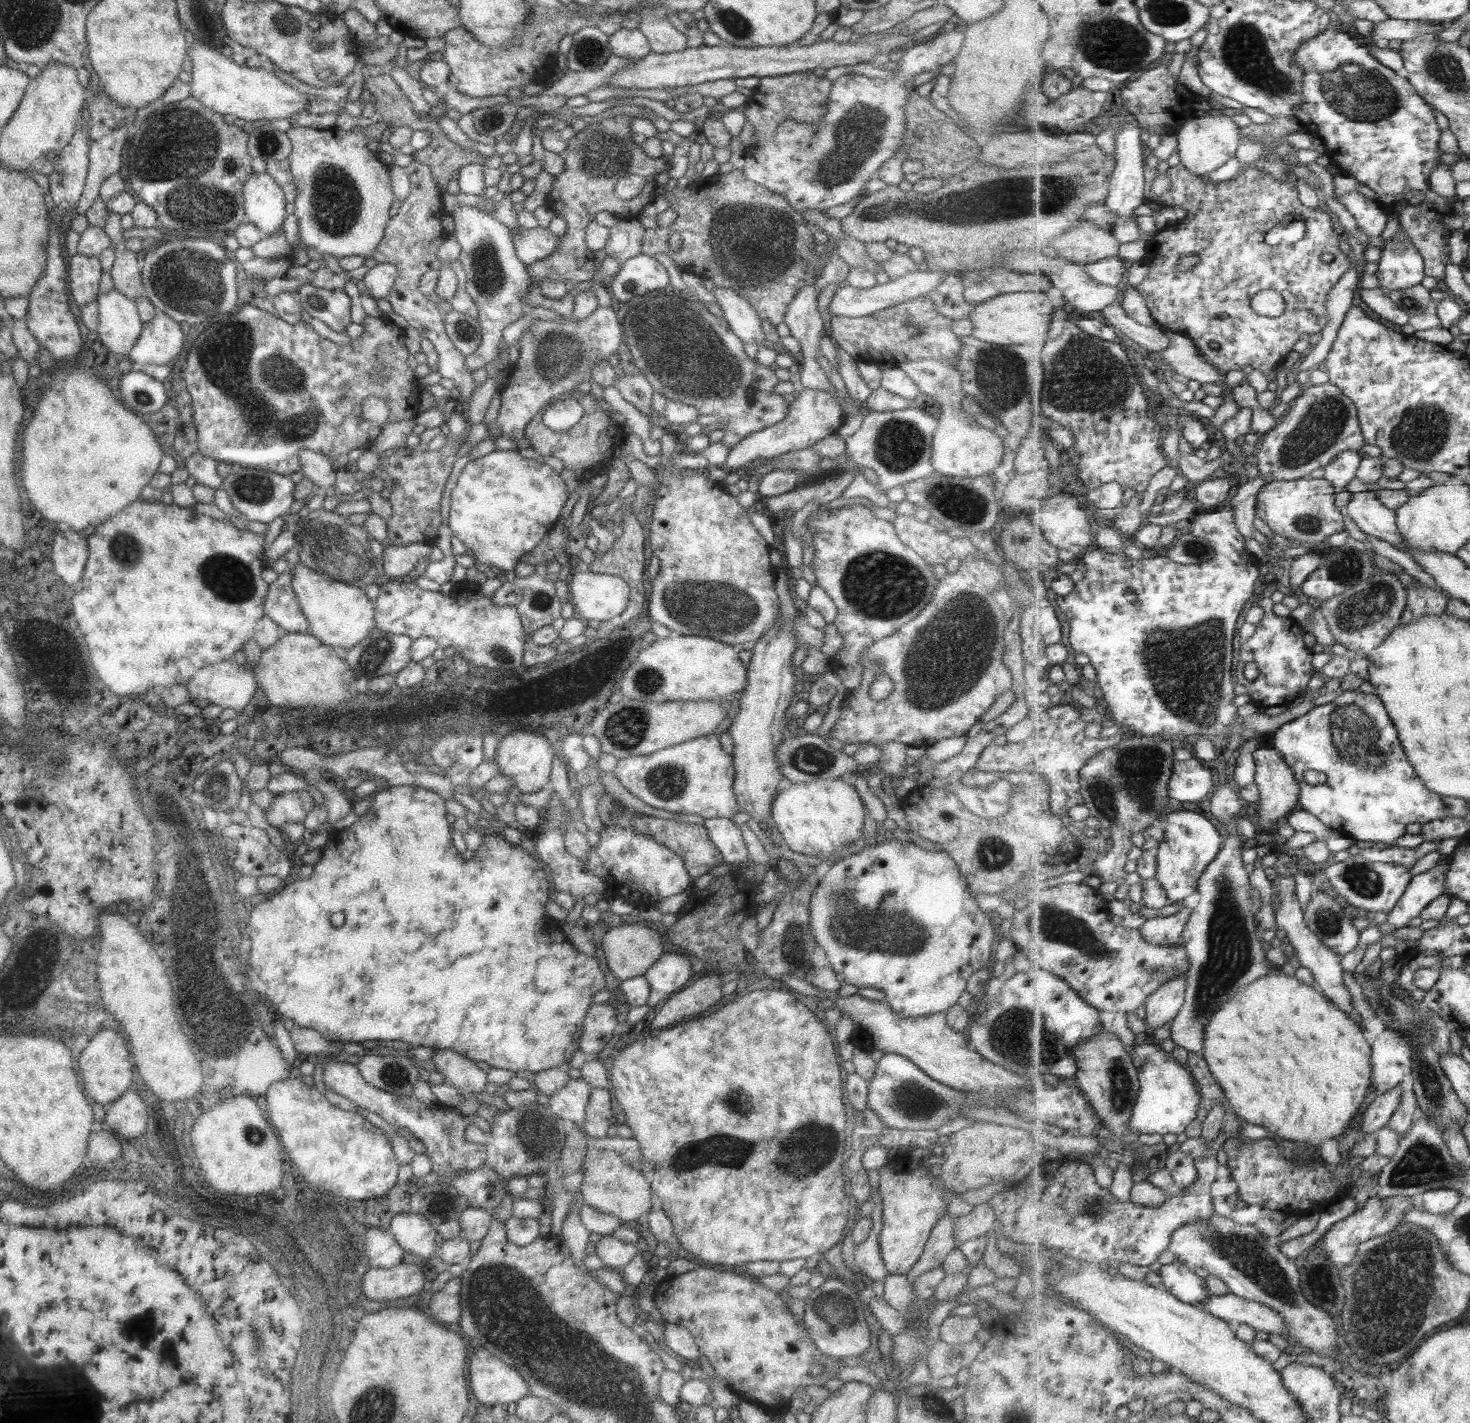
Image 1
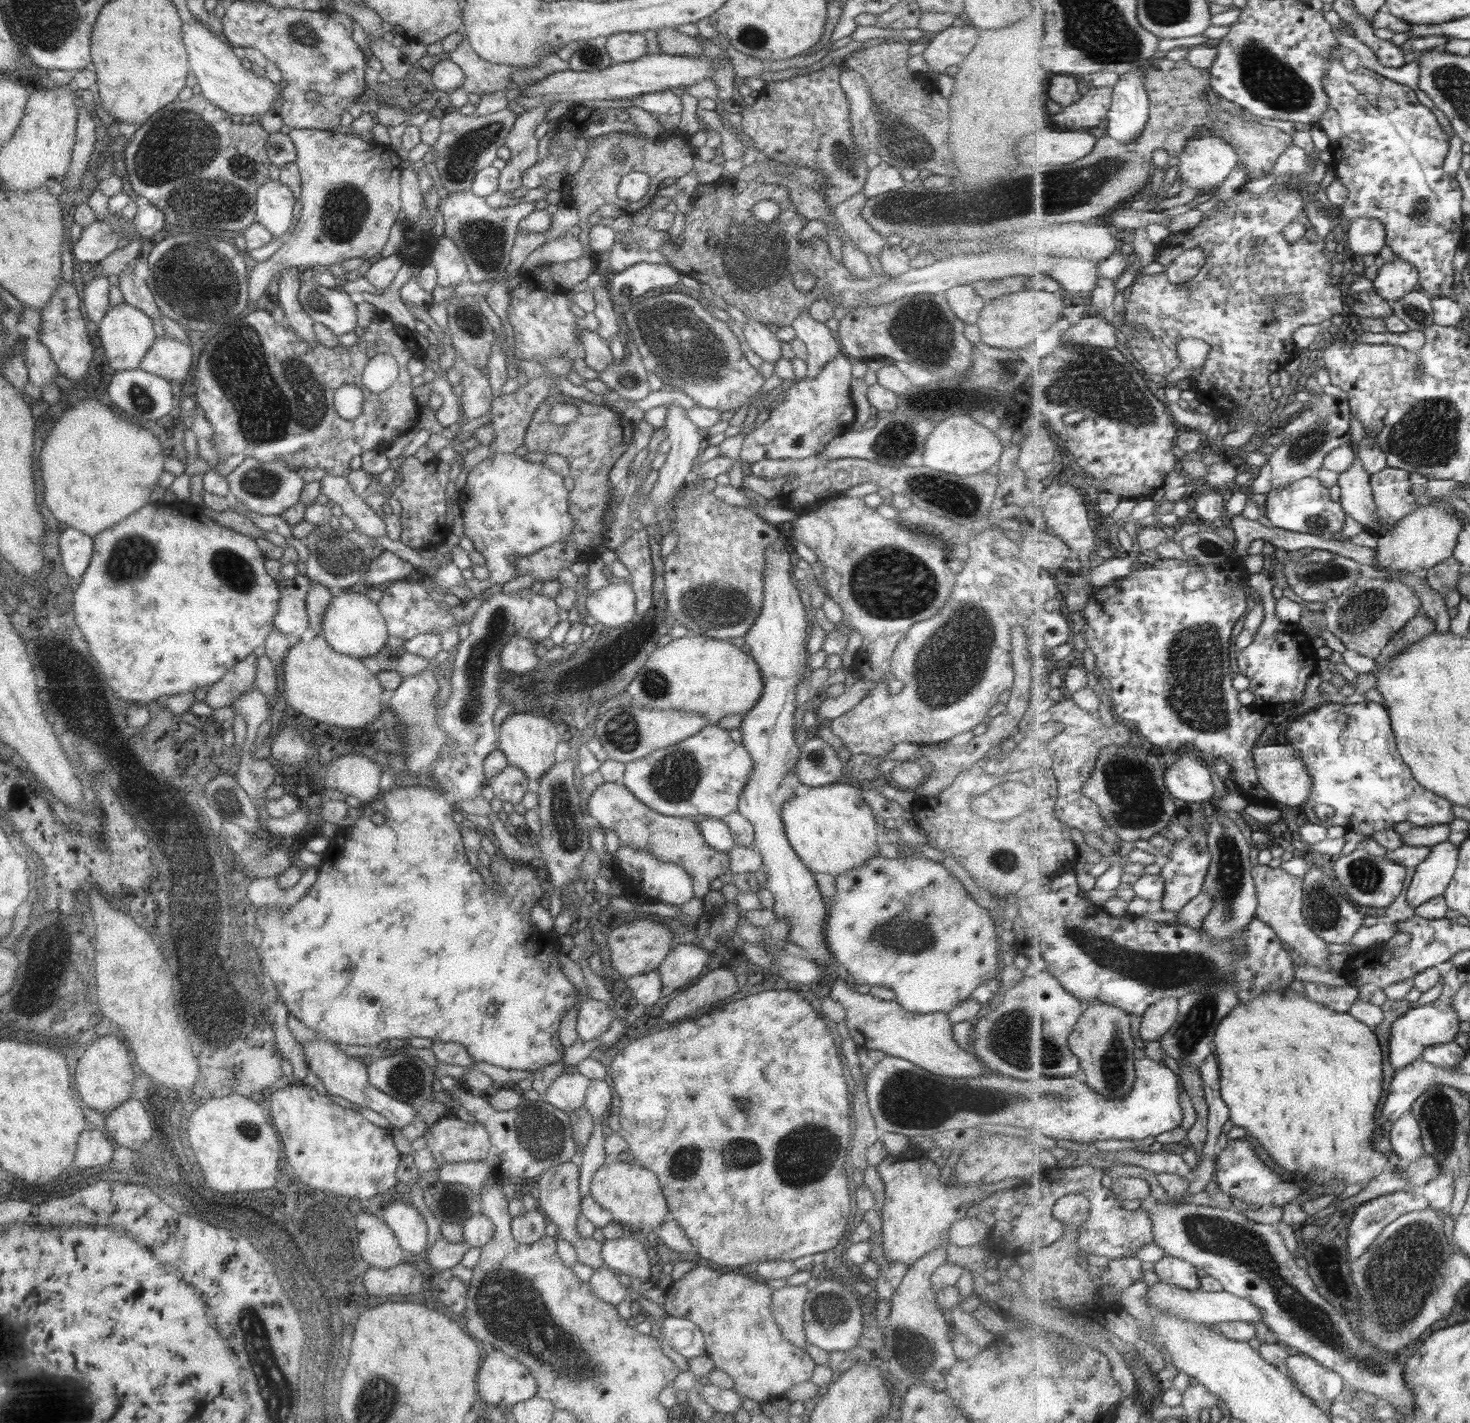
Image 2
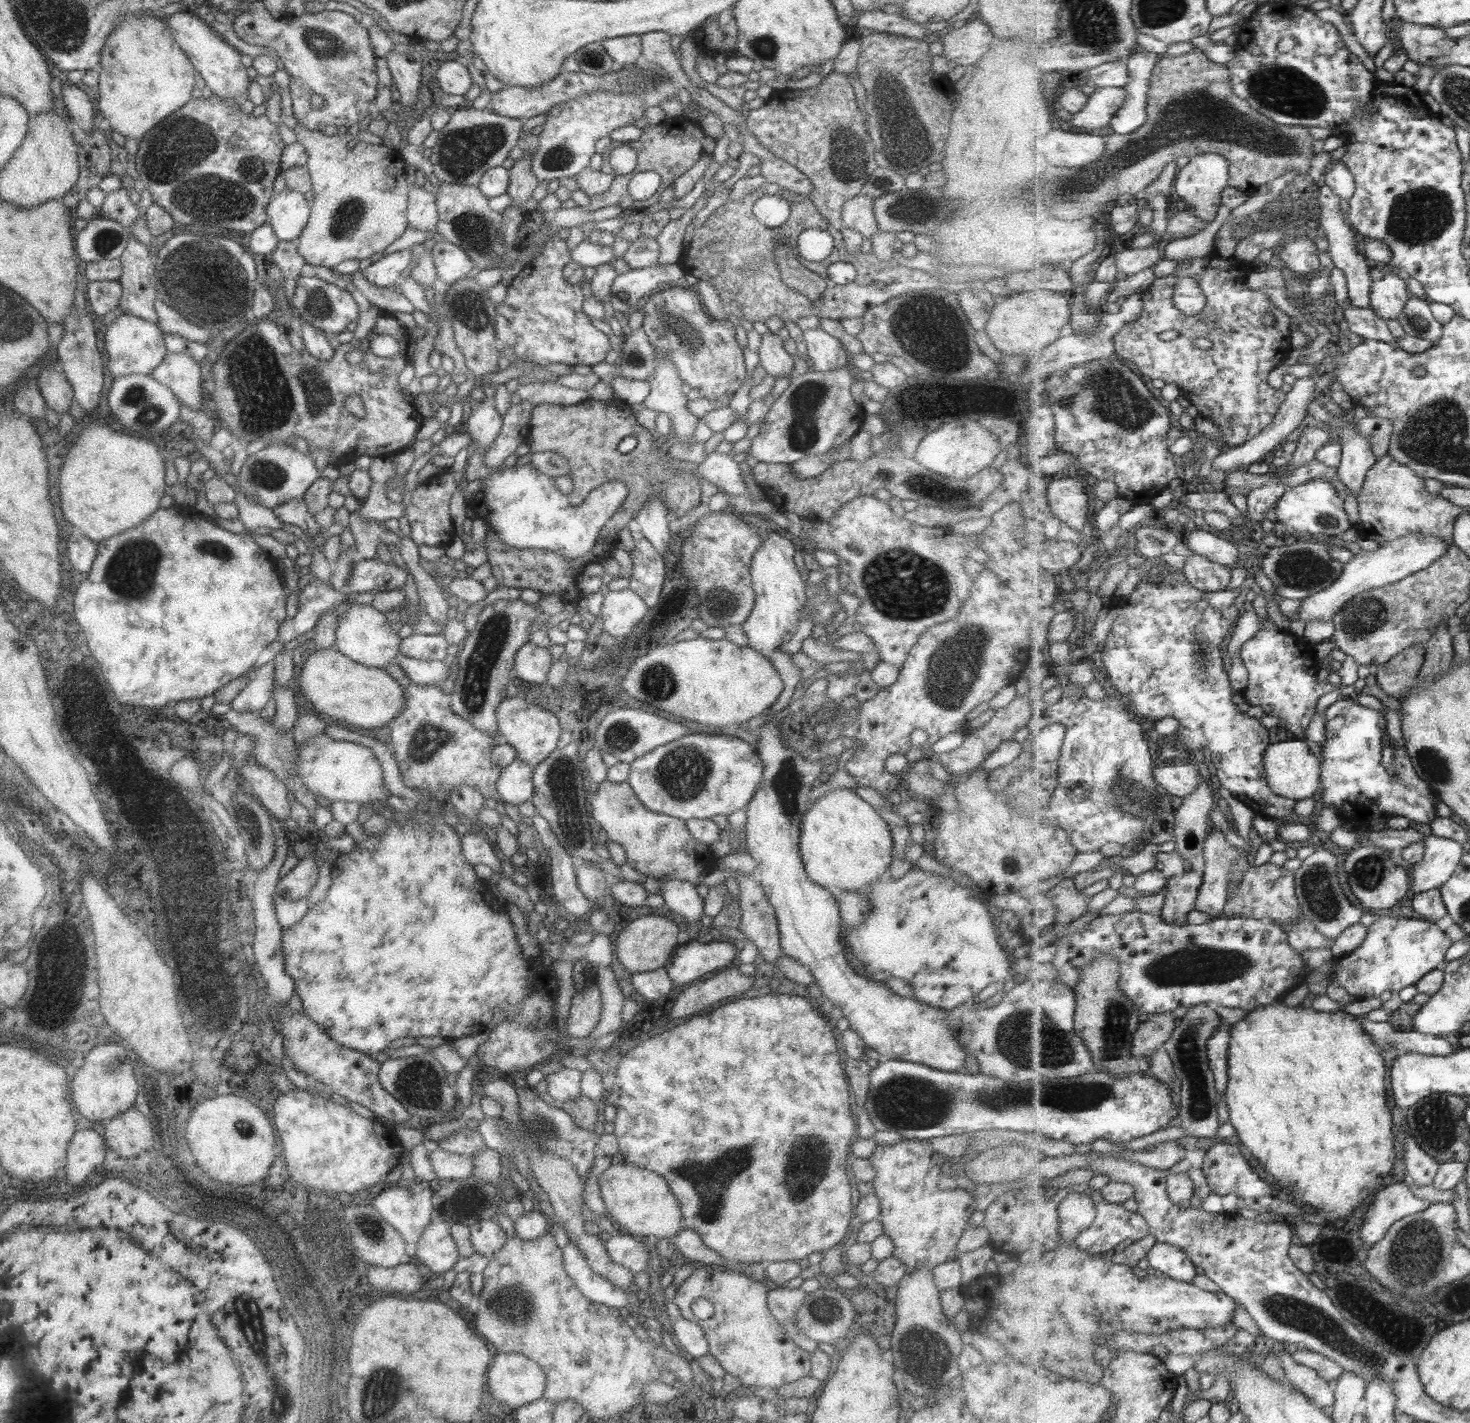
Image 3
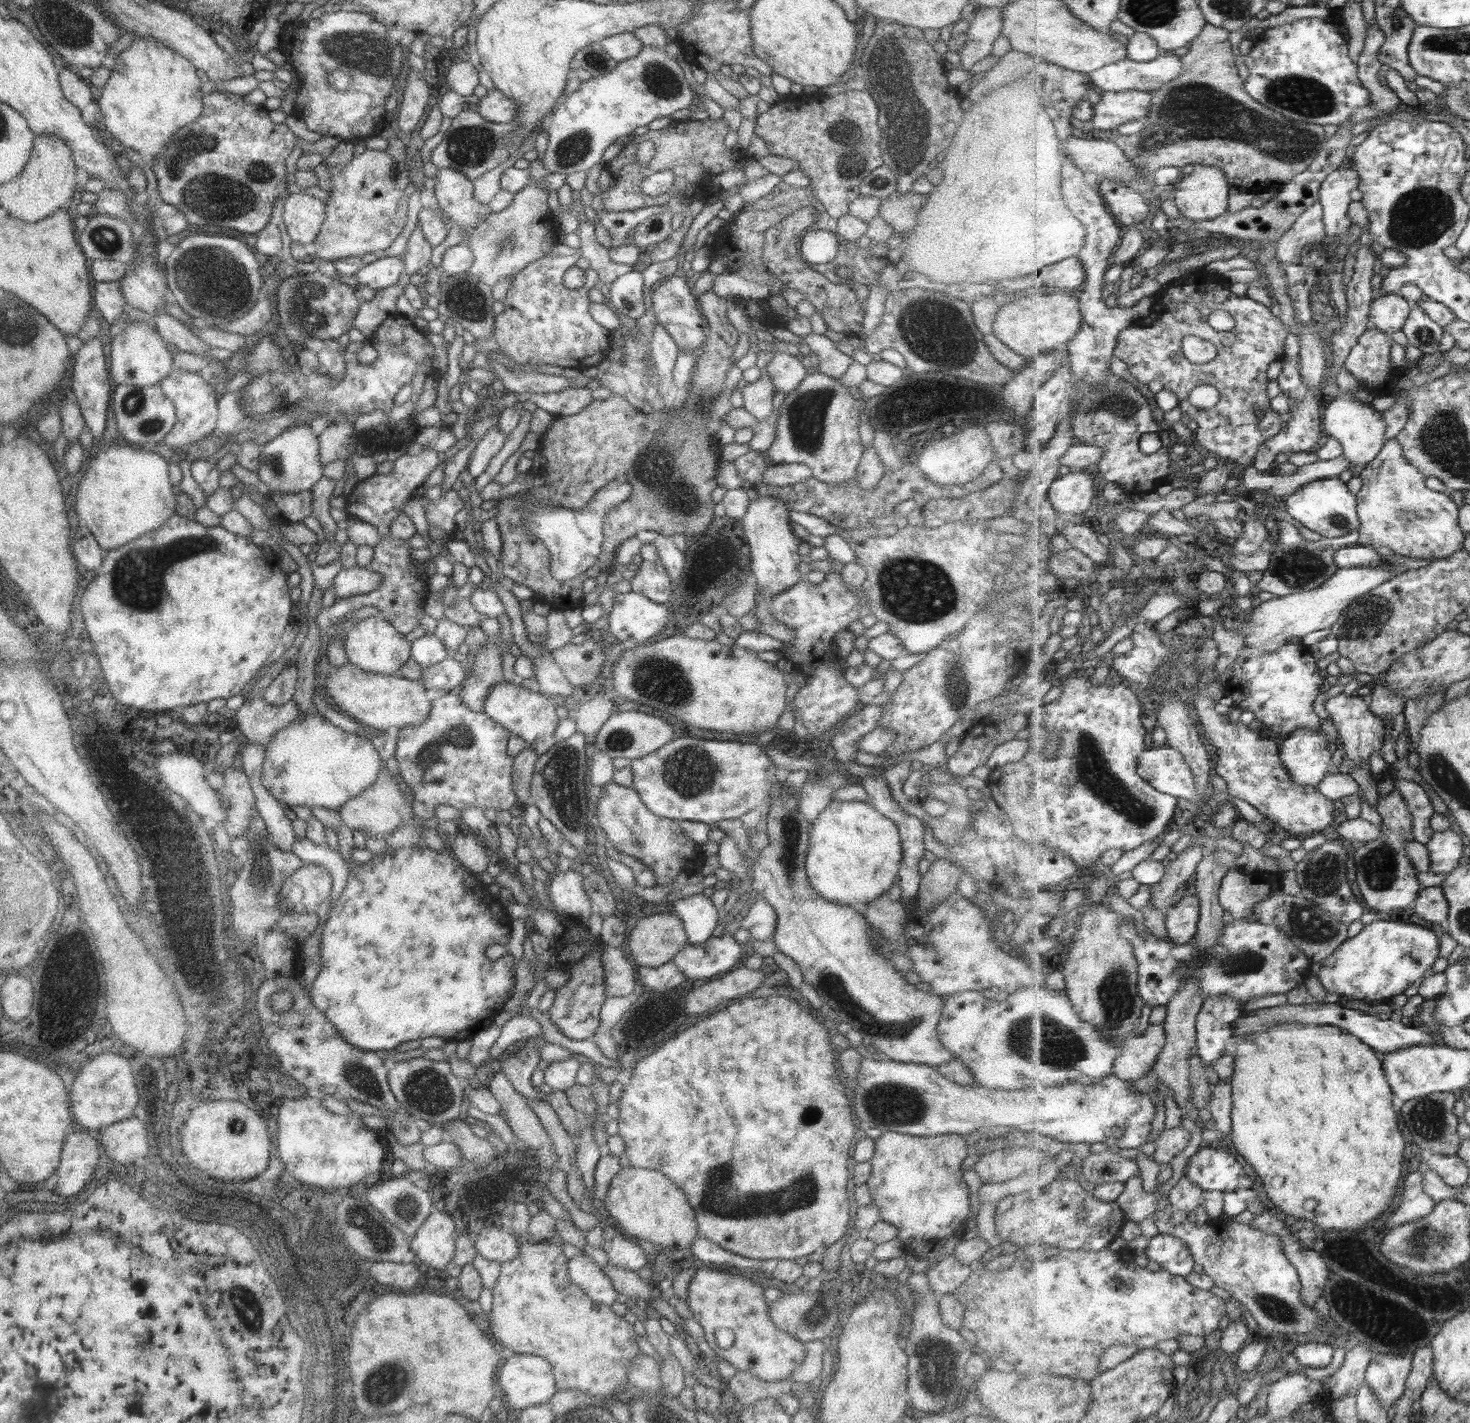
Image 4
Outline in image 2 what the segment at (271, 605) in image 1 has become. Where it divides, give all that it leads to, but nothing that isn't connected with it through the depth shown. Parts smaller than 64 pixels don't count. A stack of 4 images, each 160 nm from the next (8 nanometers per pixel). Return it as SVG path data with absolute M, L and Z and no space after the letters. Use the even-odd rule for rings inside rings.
M305 575L282 578L276 583L279 593L278 609L273 617L273 628L283 636L291 638L294 642L309 626L305 610L305 595L311 581Z

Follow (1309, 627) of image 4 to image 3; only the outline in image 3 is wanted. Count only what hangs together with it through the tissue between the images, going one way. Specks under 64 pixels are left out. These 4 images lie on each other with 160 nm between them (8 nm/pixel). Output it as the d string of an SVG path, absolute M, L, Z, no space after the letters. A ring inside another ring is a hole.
M1419 533L1419 535L1409 535L1409 537L1397 538L1379 544L1376 551L1361 551L1361 553L1355 554L1347 564L1344 564L1343 572L1333 586L1301 601L1298 608L1298 618L1305 623L1305 626L1307 622L1312 620L1333 621L1336 614L1351 599L1363 592L1396 584L1412 574L1417 574L1420 570L1425 570L1433 562L1438 561L1449 547L1450 545L1442 538Z

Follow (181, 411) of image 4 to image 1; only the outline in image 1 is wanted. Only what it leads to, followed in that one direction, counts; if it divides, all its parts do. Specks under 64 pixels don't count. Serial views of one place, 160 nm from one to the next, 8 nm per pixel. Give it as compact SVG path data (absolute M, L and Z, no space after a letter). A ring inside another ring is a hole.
M157 312L149 321L142 323L136 343L131 347L128 358L135 368L145 364L172 366L183 348L183 335L179 323Z

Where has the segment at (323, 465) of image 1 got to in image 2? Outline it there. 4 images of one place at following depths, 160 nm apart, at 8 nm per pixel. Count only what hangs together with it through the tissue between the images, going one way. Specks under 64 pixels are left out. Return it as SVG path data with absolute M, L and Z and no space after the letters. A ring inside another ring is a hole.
M326 474L319 481L320 494L339 506L342 516L353 523L354 532L367 538L386 536L383 520L364 502L363 497L355 495L345 477Z

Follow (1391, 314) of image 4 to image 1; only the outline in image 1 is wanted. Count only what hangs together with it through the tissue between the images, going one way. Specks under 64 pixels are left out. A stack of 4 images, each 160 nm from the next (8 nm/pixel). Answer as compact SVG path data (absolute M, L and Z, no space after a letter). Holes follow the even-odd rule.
M1400 229L1387 241L1377 263L1376 278L1386 291L1417 286L1426 275L1425 259Z

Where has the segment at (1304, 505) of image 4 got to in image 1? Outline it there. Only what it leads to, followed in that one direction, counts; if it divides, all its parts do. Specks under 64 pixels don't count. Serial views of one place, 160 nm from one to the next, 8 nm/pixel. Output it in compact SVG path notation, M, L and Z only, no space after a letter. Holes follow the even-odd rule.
M1304 477L1291 481L1271 481L1261 489L1261 493L1257 497L1257 516L1269 526L1273 534L1287 538L1287 540L1297 541L1303 546L1308 546L1310 550L1325 551L1325 543L1322 543L1325 538L1338 532L1347 532L1345 531L1345 516L1343 516L1342 508L1335 504L1336 493L1336 488L1324 477L1317 478L1317 480Z

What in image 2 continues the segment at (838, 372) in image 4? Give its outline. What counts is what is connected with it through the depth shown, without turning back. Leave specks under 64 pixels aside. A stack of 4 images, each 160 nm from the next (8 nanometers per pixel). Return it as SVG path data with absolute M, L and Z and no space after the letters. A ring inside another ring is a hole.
M807 309L800 312L790 324L795 337L805 344L805 377L813 378L823 365L840 354L840 344L831 336L823 322L815 322Z

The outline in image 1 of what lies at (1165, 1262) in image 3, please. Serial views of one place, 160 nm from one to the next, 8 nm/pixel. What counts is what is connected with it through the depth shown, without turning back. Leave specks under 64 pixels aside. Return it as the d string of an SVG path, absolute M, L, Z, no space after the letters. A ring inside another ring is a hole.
M1175 1261L1174 1263L1161 1266L1159 1274L1161 1276L1161 1283L1169 1292L1176 1295L1183 1302L1200 1306L1201 1303L1204 1303L1211 1296L1206 1278L1197 1276L1193 1271L1193 1267L1181 1263L1181 1261Z

